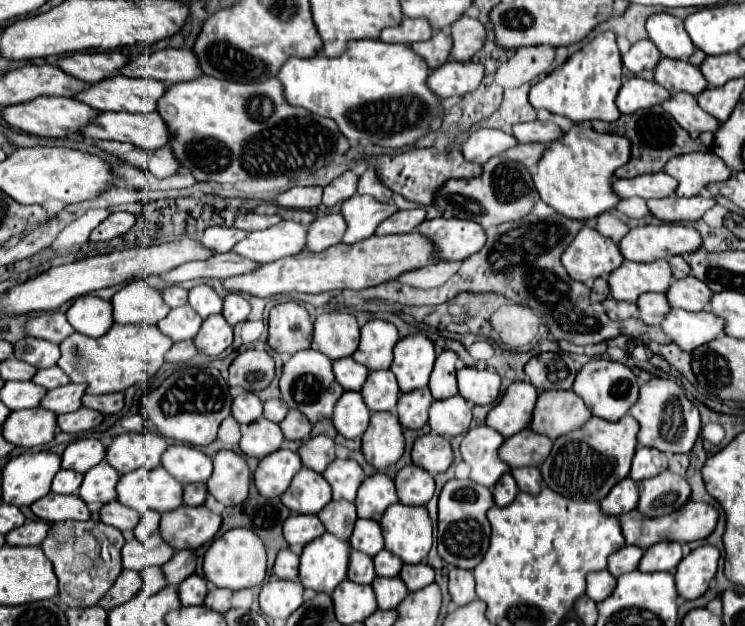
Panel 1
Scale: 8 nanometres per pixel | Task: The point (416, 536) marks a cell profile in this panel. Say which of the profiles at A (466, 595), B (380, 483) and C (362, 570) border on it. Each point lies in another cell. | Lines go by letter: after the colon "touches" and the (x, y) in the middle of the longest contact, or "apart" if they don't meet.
A: apart
B: touches (386, 509)
C: apart

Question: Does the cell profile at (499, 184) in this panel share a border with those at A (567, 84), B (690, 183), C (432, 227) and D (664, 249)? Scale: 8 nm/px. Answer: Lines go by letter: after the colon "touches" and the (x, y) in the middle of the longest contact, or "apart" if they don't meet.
A: apart
B: apart
C: touches (471, 220)
D: apart

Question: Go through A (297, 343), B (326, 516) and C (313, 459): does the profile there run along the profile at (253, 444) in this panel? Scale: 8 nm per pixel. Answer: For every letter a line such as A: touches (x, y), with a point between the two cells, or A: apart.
A: apart
B: apart
C: apart

